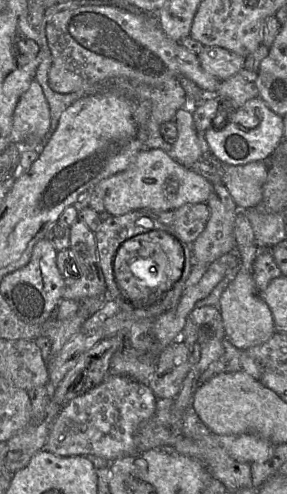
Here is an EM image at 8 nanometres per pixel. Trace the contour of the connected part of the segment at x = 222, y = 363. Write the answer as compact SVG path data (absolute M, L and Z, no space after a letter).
M225 337L222 341L224 348L223 355L201 374L199 385L205 383L212 377L220 373L243 372L260 380L263 368L251 358L246 351L233 346Z

